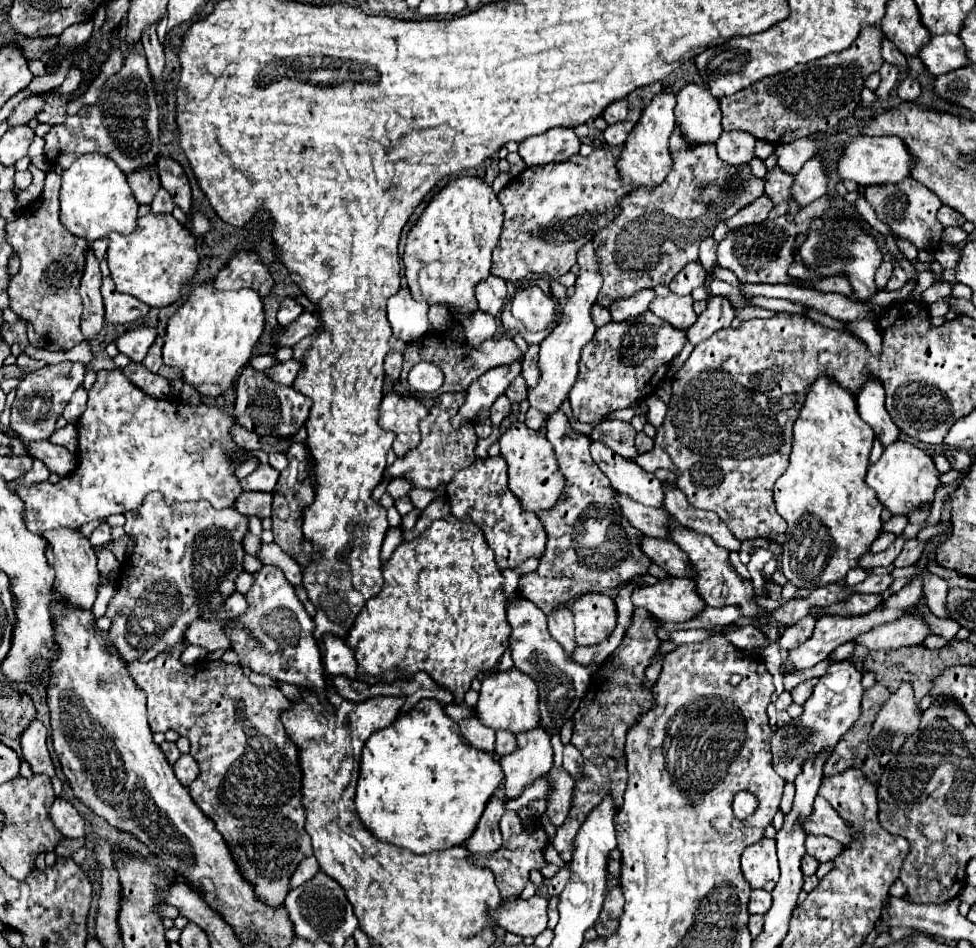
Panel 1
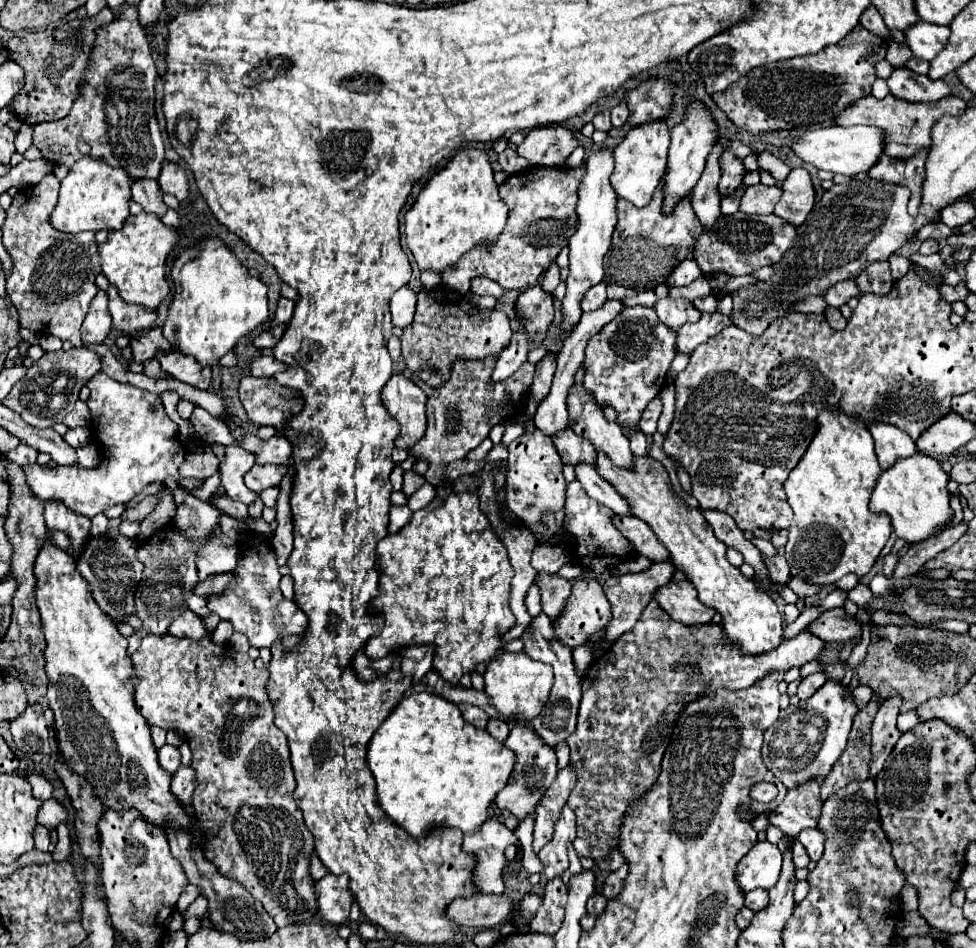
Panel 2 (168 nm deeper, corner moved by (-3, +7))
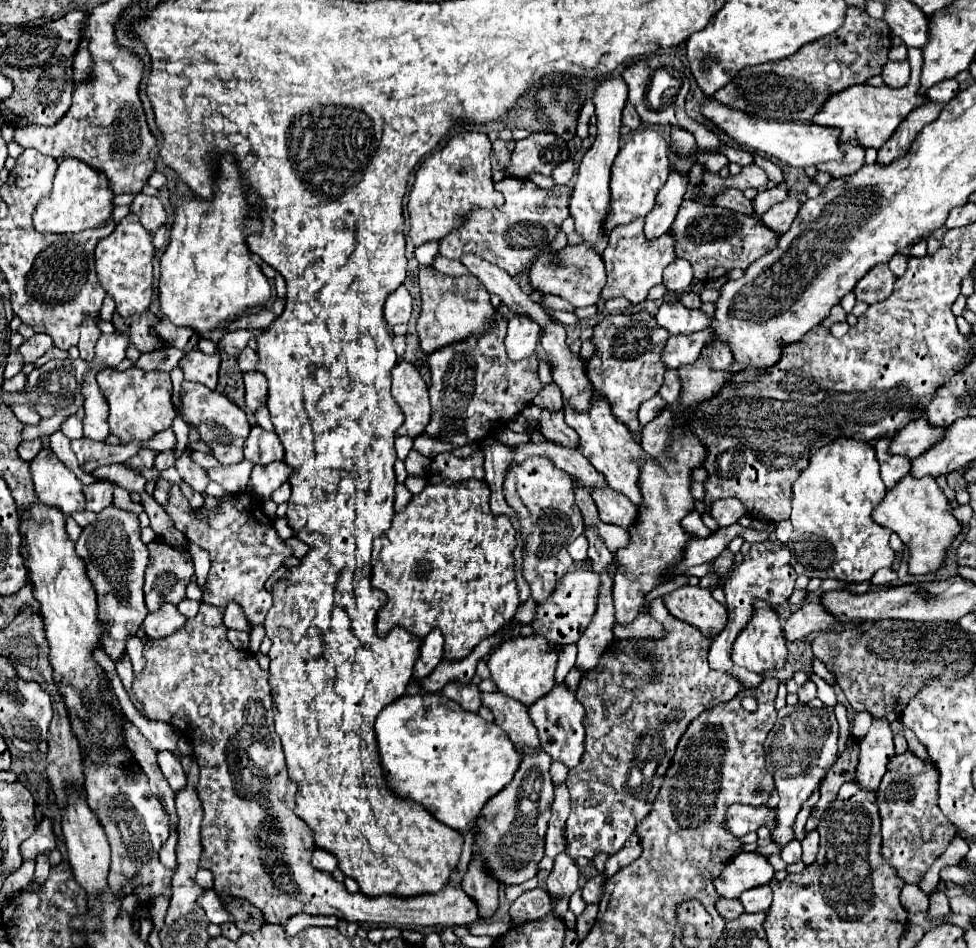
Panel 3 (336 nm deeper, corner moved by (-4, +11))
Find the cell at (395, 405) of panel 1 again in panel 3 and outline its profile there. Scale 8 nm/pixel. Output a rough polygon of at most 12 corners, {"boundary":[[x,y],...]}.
{"boundary":[[406,361],[392,369],[404,413],[396,435],[414,439],[430,421],[428,385]]}

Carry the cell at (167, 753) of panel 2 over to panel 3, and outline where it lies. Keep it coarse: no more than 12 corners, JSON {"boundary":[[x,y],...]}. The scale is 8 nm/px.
{"boundary":[[158,753],[158,763],[174,793],[186,787],[178,757]]}

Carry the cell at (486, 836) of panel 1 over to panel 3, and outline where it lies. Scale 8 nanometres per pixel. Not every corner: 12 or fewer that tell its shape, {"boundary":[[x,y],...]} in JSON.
{"boundary":[[470,861],[462,891],[480,919],[498,911],[498,885]]}

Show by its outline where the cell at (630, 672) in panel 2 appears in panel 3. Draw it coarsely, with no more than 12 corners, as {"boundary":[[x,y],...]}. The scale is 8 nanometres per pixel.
{"boundary":[[708,639],[614,641],[576,699],[566,851],[618,853],[690,721],[740,691]]}

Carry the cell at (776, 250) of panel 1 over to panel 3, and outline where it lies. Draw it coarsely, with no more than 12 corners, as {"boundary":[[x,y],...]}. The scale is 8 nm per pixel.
{"boundary":[[684,201],[674,253],[708,283],[774,247],[758,217]]}

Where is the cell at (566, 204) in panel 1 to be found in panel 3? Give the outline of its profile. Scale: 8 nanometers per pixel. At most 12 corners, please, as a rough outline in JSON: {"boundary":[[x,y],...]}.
{"boundary":[[502,179],[440,253],[474,253],[514,277],[568,217],[572,189]]}

